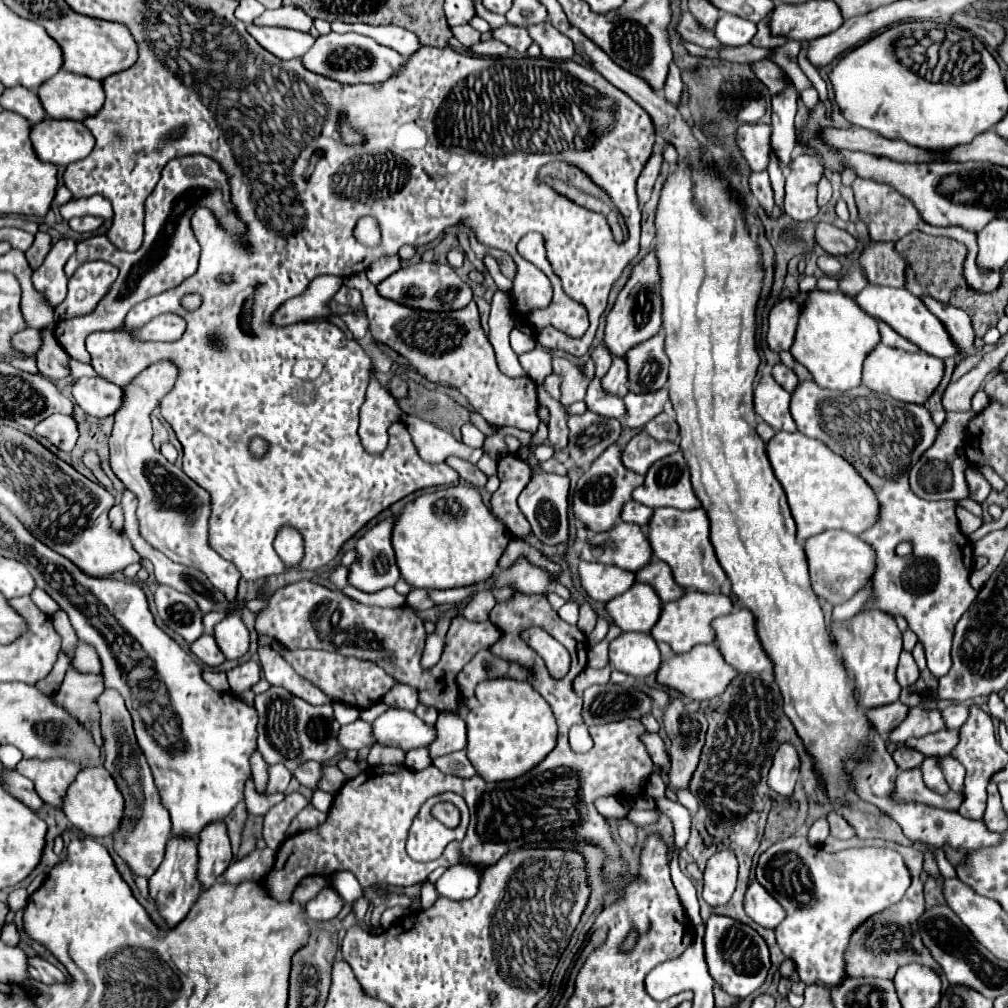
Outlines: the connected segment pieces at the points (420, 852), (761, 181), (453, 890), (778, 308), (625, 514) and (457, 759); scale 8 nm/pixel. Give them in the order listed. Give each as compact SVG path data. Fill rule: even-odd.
M446 792L446 794L438 794L438 796L429 798L421 806L420 812L416 814L416 818L410 826L406 841L408 855L418 862L430 862L430 860L440 858L448 842L452 842L454 838L462 840L466 836L468 820L470 820L470 812L468 812L468 806L462 796L458 796L454 792ZM437 802L452 802L460 808L462 822L458 828L450 830L430 814L431 807Z
M762 170L762 172L752 172L750 174L750 190L752 190L752 196L760 200L762 208L774 216L774 194L772 194L772 186L770 186L770 180L768 180L768 172Z
M456 864L448 868L446 874L442 874L436 882L436 892L442 898L448 900L464 900L472 898L478 892L478 870L472 866Z
M778 300L768 316L766 342L772 352L784 352L794 342L796 322L798 322L800 302L796 300Z
M628 500L622 508L622 514L620 514L620 520L624 522L632 522L632 524L638 524L642 528L646 528L646 524L650 522L650 516L652 516L652 508L646 508L634 500Z
M464 750L442 756L442 758L436 758L434 766L438 766L444 774L454 774L454 776L460 776L460 778L472 778L476 774L472 764L468 762Z

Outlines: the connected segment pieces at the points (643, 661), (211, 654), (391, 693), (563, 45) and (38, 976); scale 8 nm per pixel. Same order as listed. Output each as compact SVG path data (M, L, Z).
M622 632L610 642L610 664L630 676L650 676L660 666L660 650L650 634Z
M202 634L196 642L190 644L190 650L206 664L206 666L220 666L226 658L224 654L220 652L220 648L216 646L214 642L214 636L208 636L208 634Z
M396 684L394 688L390 688L390 690L380 698L380 702L388 704L390 708L404 708L404 710L414 712L416 706L418 706L418 692L414 692L412 686Z
M544 20L540 24L532 24L528 28L530 38L540 46L542 56L550 60L570 60L574 56L574 46L570 44L570 38L562 36L550 20Z
M40 956L30 958L30 976L42 984L64 984L66 982L66 974Z

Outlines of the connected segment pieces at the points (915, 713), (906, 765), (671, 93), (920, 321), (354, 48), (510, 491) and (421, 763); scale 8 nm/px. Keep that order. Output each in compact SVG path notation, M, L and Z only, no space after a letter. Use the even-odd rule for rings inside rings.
M920 706L910 708L908 718L890 734L892 742L906 742L910 738L922 738L930 732L944 730L946 724L942 720L940 710L924 710Z
M898 746L898 748L894 750L892 758L896 760L896 764L898 764L900 770L910 770L910 768L920 766L926 756L924 756L922 752L918 752L918 750L910 748L910 746Z
M672 62L670 64L670 74L668 74L668 80L666 80L666 86L664 86L664 96L666 100L670 100L672 104L680 104L680 98L682 98L682 80L680 80L680 70L678 66Z
M868 284L858 296L856 296L856 304L870 314L876 320L884 320L894 332L898 332L900 336L904 336L906 340L914 342L916 346L920 346L920 350L924 350L930 356L938 356L938 358L948 358L948 356L958 356L950 336L946 334L946 328L942 326L942 322L922 304L922 300L914 298L908 290L898 290L898 288L888 288L888 286L872 286Z
M330 32L326 36L318 36L316 44L302 56L302 64L306 70L316 72L320 76L328 76L340 84L376 84L386 82L398 70L406 66L406 58L398 52L376 44L368 36L360 34L336 34Z
M509 453L498 462L500 488L492 496L492 512L506 524L506 528L514 536L526 536L530 532L530 524L522 510L518 508L518 496L526 488L532 478L532 472L526 462Z
M418 748L418 750L410 750L406 752L406 762L404 762L410 770L424 770L426 766L432 764L432 758L428 754L426 748Z

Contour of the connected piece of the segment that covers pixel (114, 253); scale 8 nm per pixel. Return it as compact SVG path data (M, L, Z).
M194 154L194 156L184 156L184 158L174 158L166 164L162 170L162 178L150 198L146 200L146 236L144 244L136 252L122 252L118 250L106 236L90 236L82 242L78 242L78 248L74 256L66 262L64 272L68 276L74 274L74 270L88 262L88 260L104 260L114 266L118 266L120 276L114 282L112 290L106 294L106 298L96 306L94 312L88 316L80 316L74 320L62 320L58 322L54 336L60 342L60 346L76 360L80 362L90 362L90 354L84 348L84 340L92 332L110 332L118 330L124 326L124 318L128 310L154 296L160 294L162 290L170 290L178 286L182 280L192 276L196 272L199 264L201 248L194 232L190 228L190 216L198 208L198 204L220 204L220 212L224 212L224 220L232 220L232 234L238 234L242 238L244 224L238 220L232 200L230 200L230 182L222 166L212 160L210 156Z

